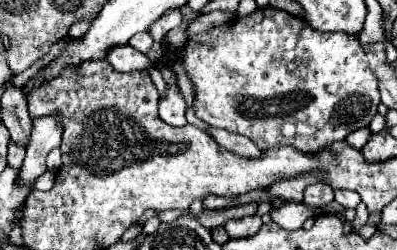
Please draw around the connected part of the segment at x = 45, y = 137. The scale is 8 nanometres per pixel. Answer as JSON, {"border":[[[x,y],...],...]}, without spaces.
{"border":[[[36,117],[32,119],[32,125],[34,125],[34,133],[30,135],[30,141],[26,145],[26,159],[22,163],[22,169],[20,169],[20,181],[22,183],[28,183],[28,185],[34,185],[36,177],[42,175],[46,171],[46,155],[54,149],[54,147],[60,147],[60,135],[62,135],[62,125],[58,125],[56,121],[58,117]]]}

